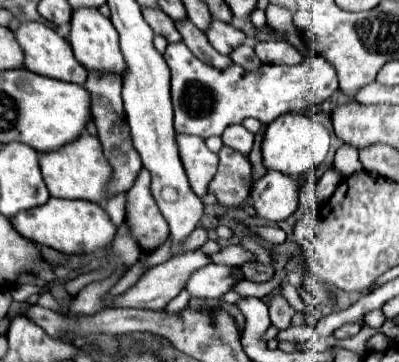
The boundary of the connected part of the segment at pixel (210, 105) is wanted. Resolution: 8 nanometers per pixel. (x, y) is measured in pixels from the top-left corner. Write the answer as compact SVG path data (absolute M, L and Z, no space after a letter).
M183 42L169 44L163 56L171 68L175 130L203 140L221 136L227 126L241 124L245 118L257 118L261 124L269 124L285 112L297 112L313 104L319 106L337 90L337 74L321 56L309 56L295 66L267 64L255 74L245 72L237 64L225 70L203 64Z

